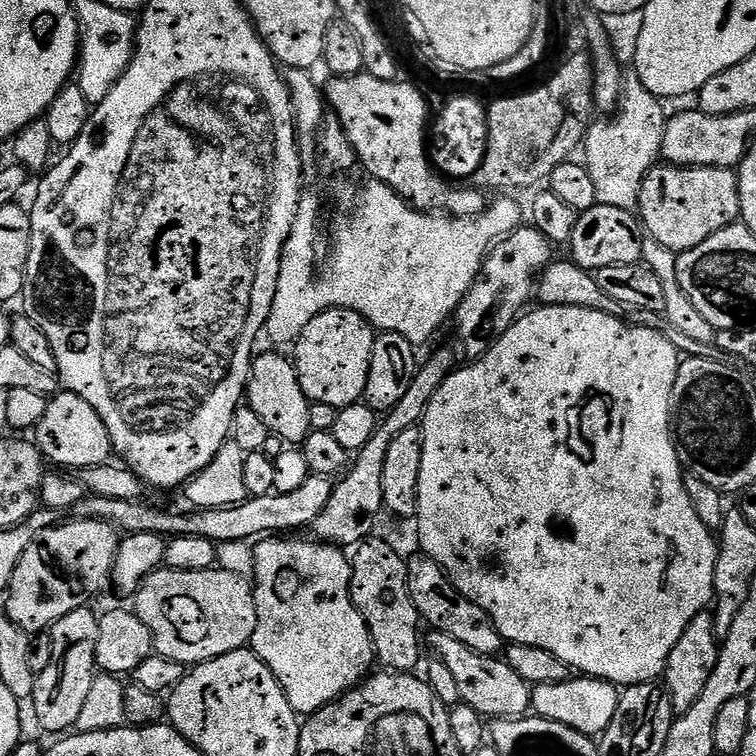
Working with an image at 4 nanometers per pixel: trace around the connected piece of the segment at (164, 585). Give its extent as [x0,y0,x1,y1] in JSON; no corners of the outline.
[134,566,256,666]

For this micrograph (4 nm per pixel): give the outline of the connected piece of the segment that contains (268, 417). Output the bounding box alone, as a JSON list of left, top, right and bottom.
[246,352,312,446]

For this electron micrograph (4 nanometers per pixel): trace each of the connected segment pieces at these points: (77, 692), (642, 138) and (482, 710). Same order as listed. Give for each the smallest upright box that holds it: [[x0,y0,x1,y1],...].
[[30,607,100,734],[582,70,668,211],[432,631,532,720]]

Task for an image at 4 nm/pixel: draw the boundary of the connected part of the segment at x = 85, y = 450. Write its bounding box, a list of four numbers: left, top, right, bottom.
[34,390,113,470]

